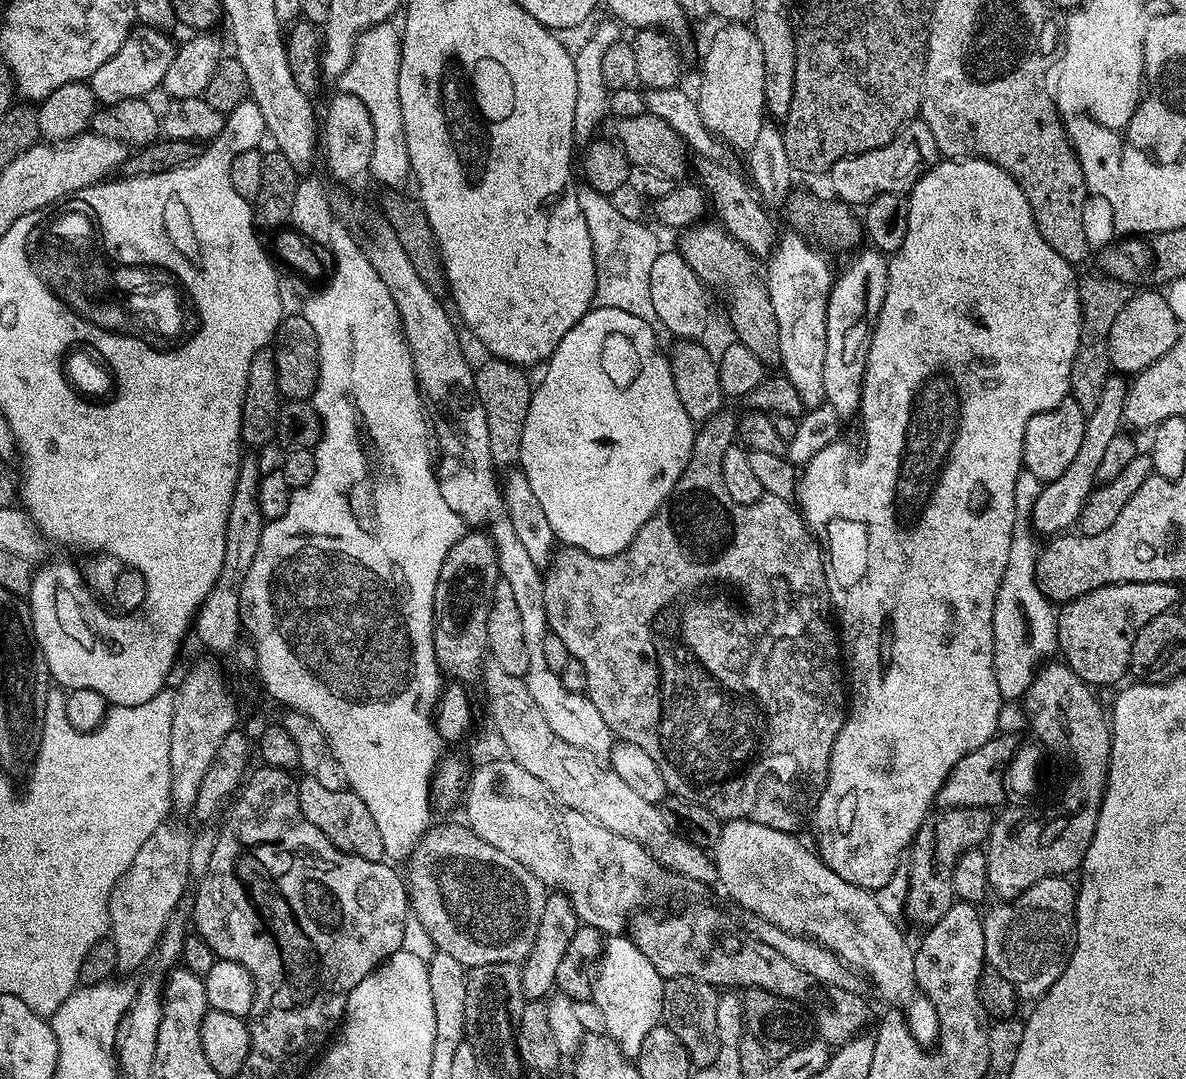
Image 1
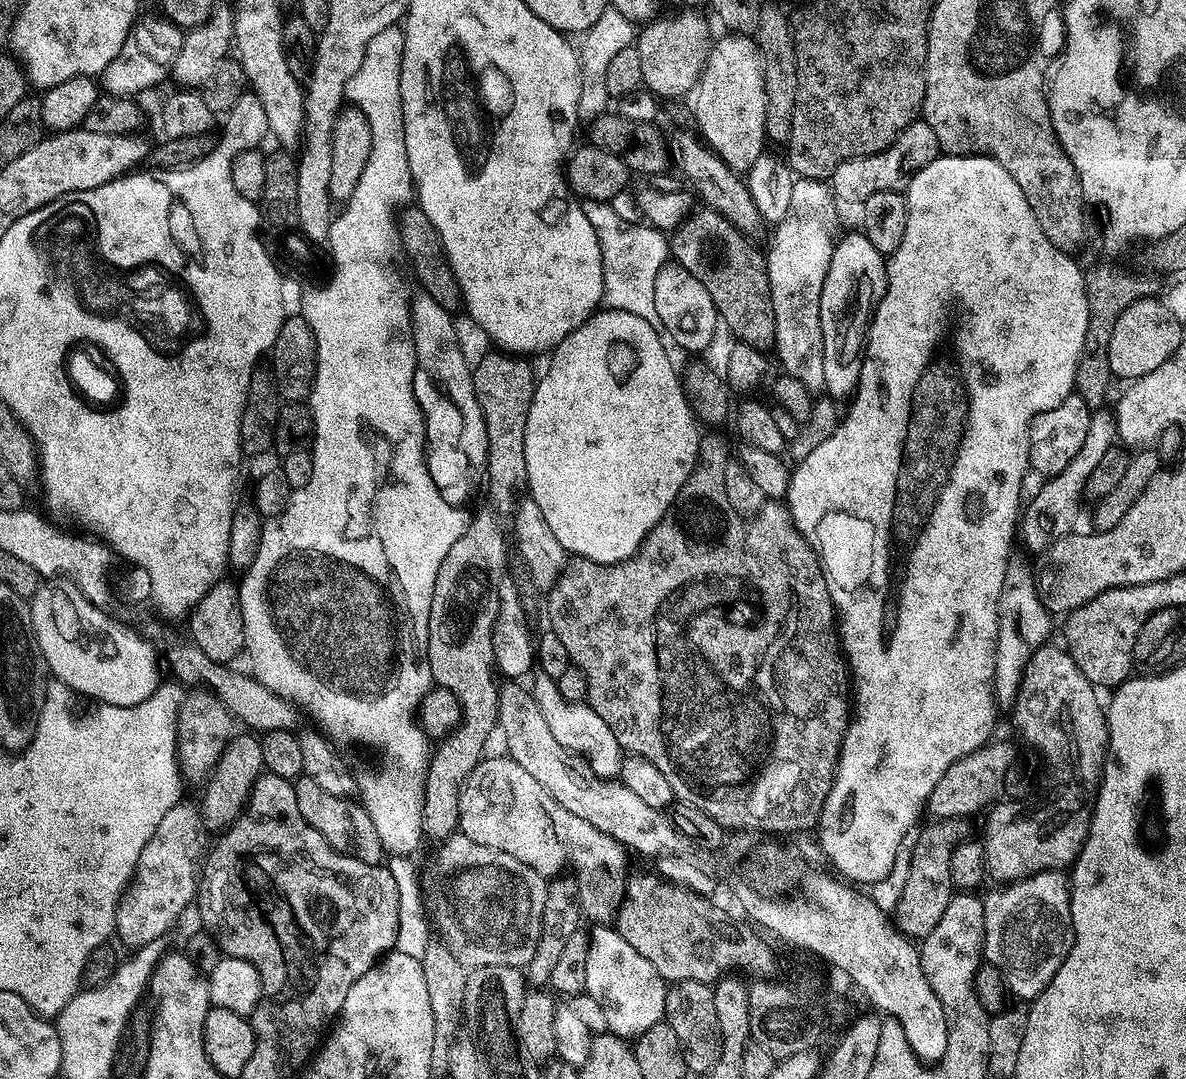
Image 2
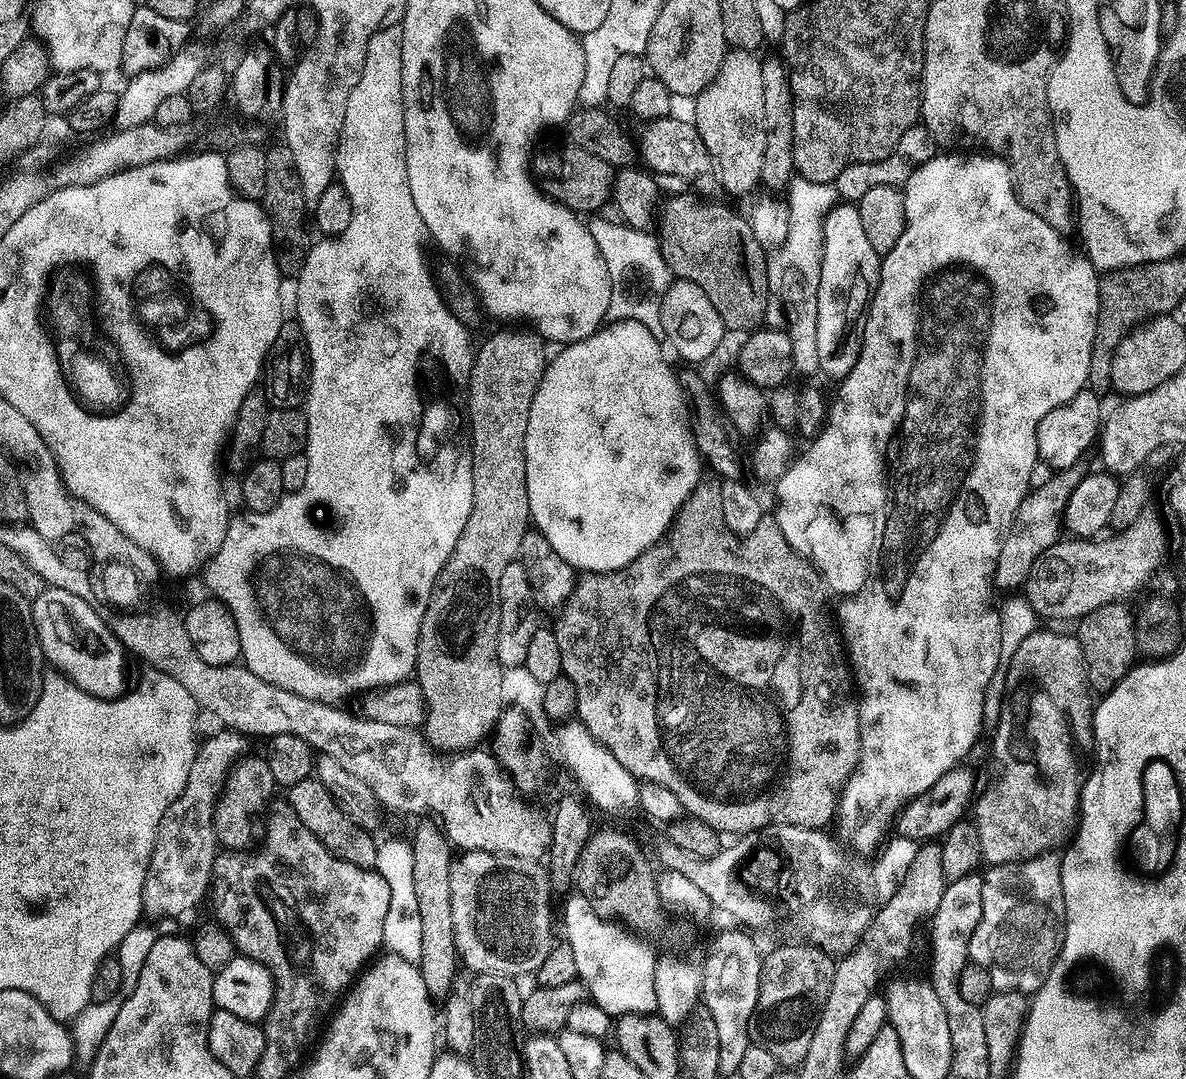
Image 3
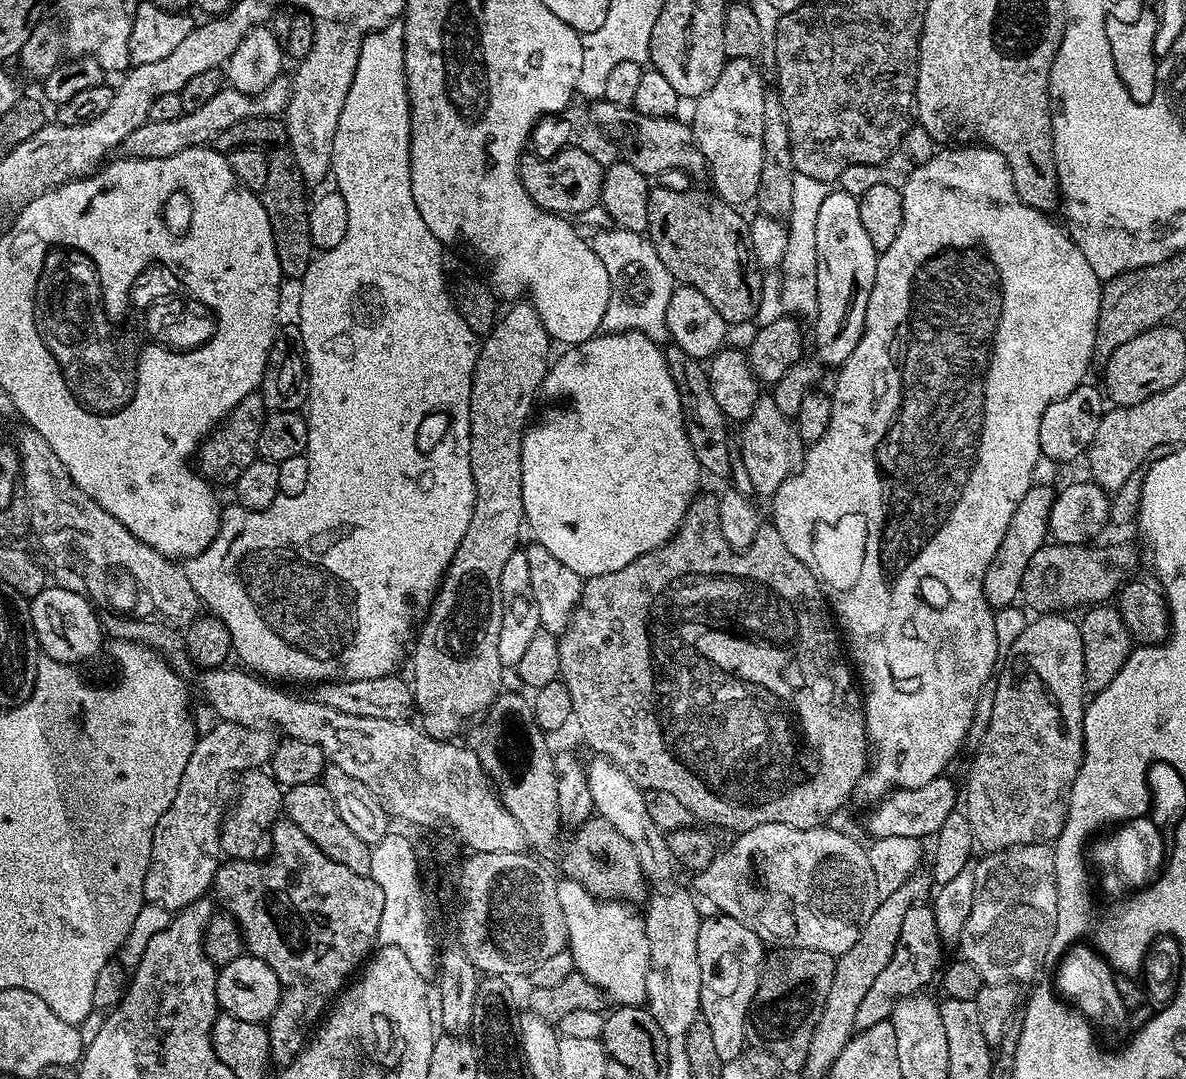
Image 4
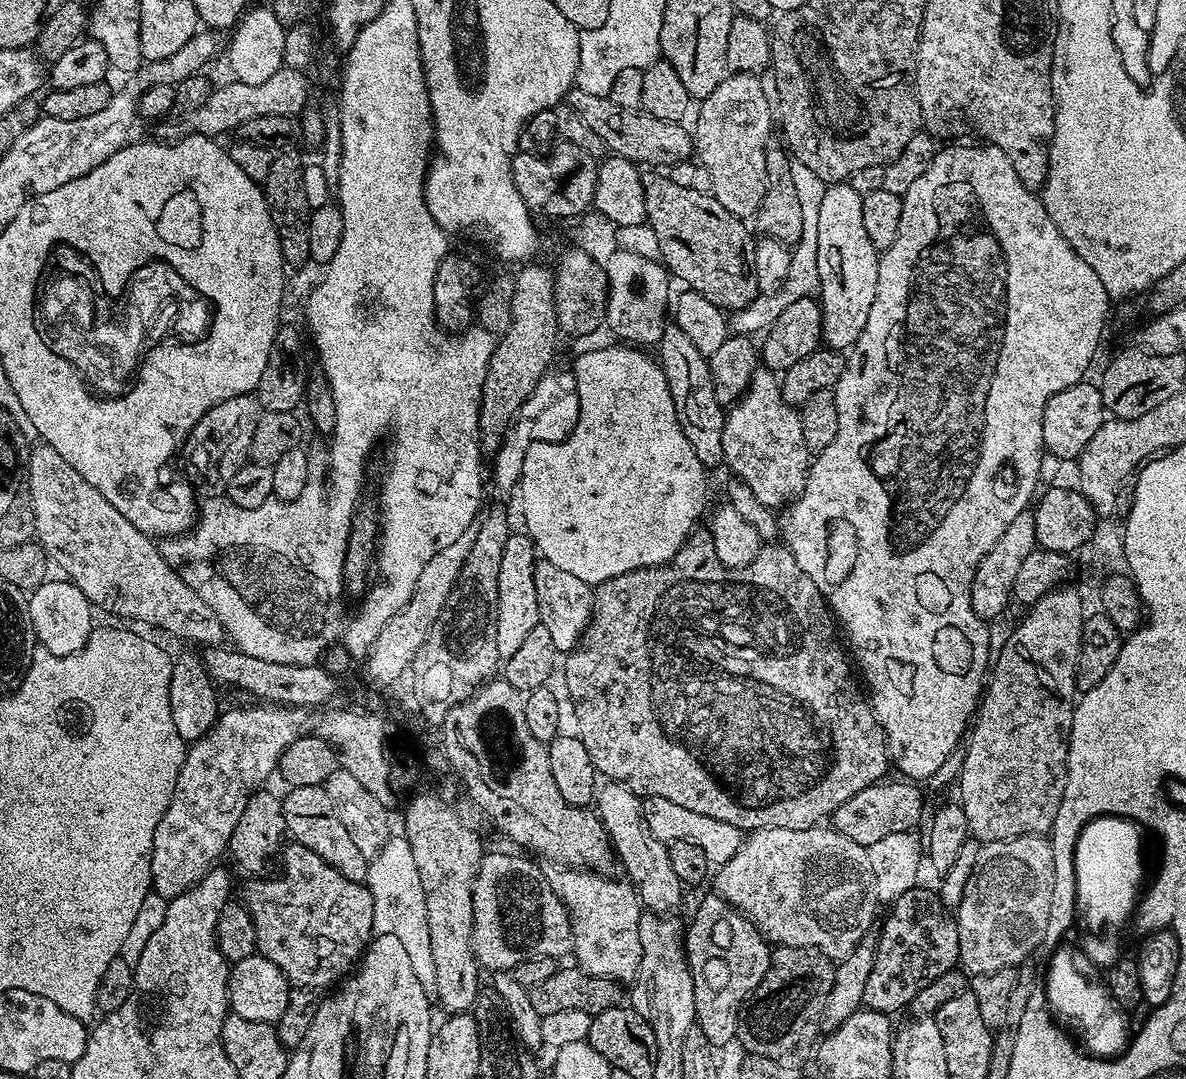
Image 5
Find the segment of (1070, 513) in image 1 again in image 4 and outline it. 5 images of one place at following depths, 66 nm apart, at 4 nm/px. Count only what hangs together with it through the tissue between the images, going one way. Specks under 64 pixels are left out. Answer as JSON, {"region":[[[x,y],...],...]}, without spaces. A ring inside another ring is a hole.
{"region":[[[1036,482],[1026,494],[1026,498],[1018,502],[1018,510],[1014,510],[1014,518],[1010,518],[1006,534],[1002,534],[1002,546],[998,546],[998,554],[994,554],[984,575],[984,596],[993,610],[1007,608],[1017,603],[1022,574],[1026,574],[1030,558],[1034,558],[1034,554],[1038,554],[1038,550],[1049,539],[1048,523],[1057,493],[1056,488],[1052,489],[1048,484]]]}

